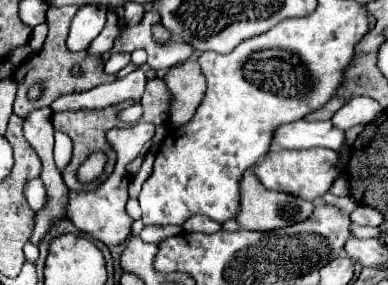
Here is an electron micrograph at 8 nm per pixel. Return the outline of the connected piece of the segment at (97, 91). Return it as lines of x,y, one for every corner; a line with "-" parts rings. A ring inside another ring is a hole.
131,72
123,80
115,80
111,84
101,84
95,86
87,92
77,92
77,94
67,94
57,98
51,108
53,112
57,110
75,110
75,108
105,108
119,104
123,100
139,100
145,88
145,76
143,72

